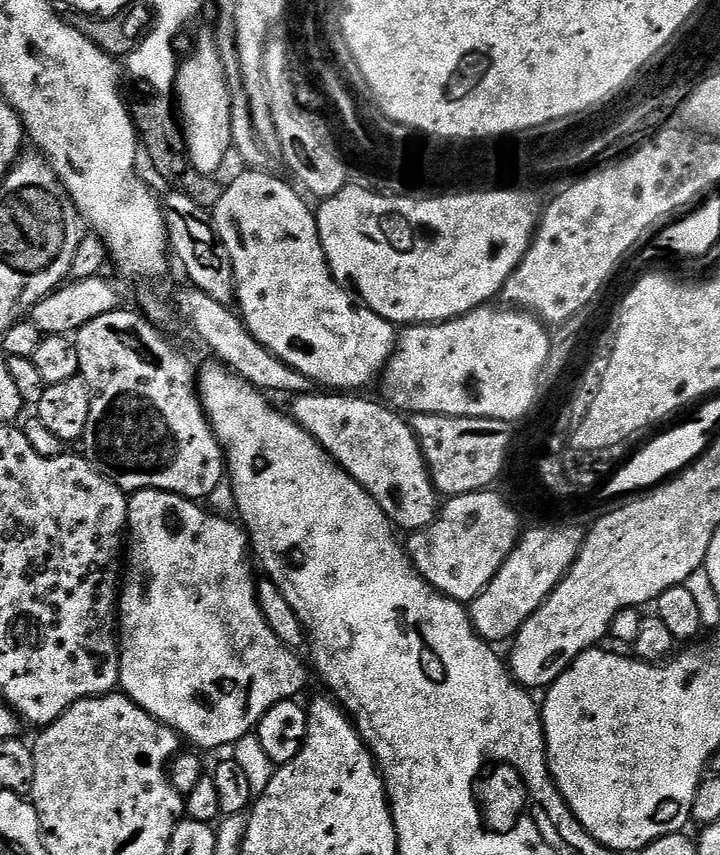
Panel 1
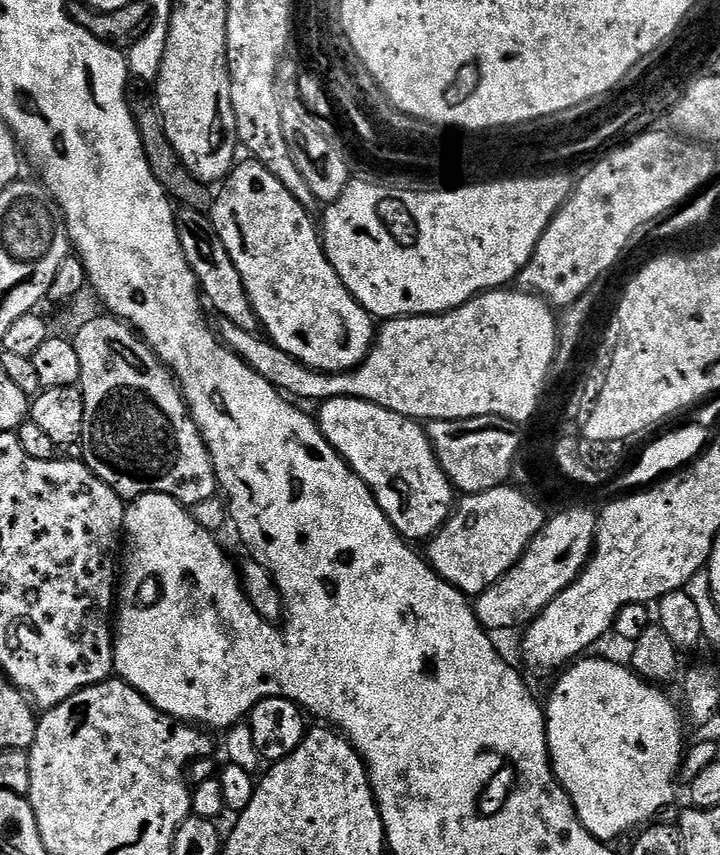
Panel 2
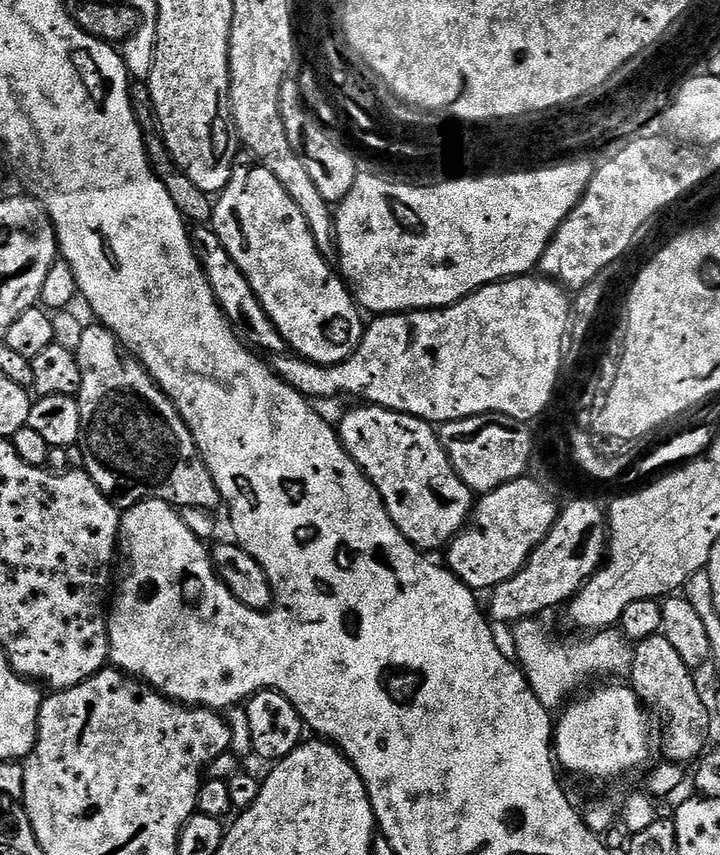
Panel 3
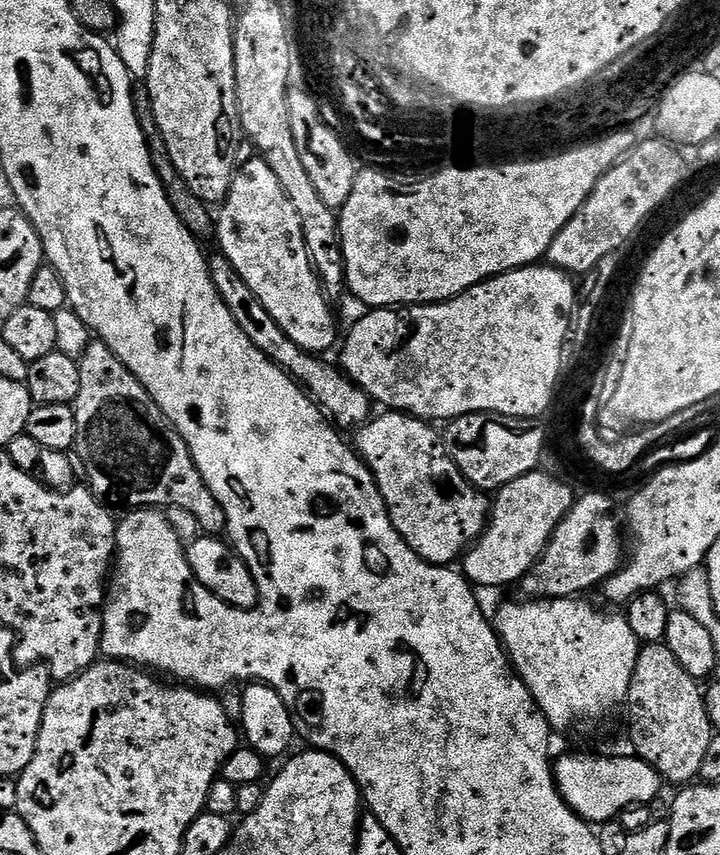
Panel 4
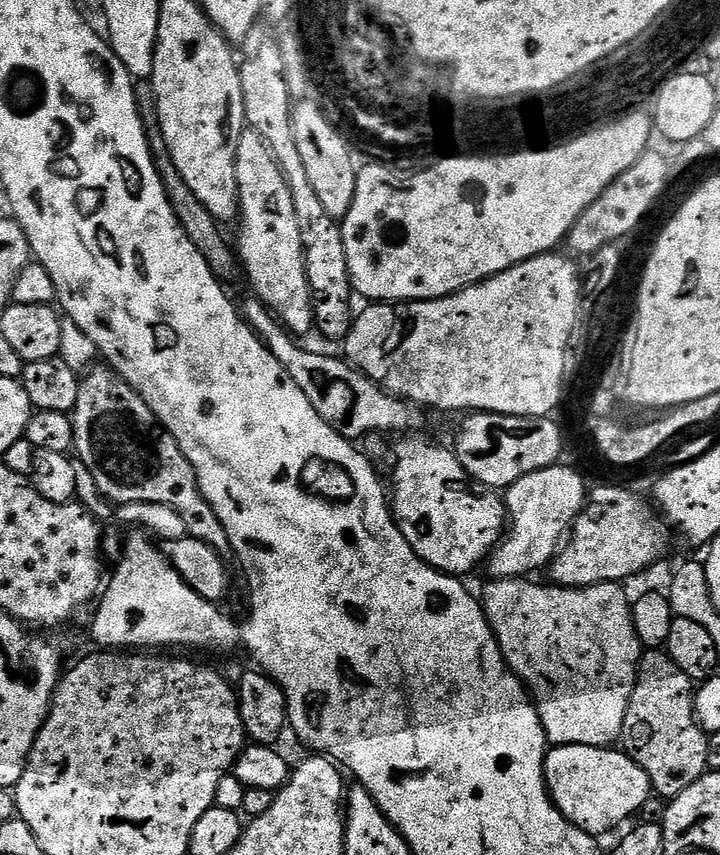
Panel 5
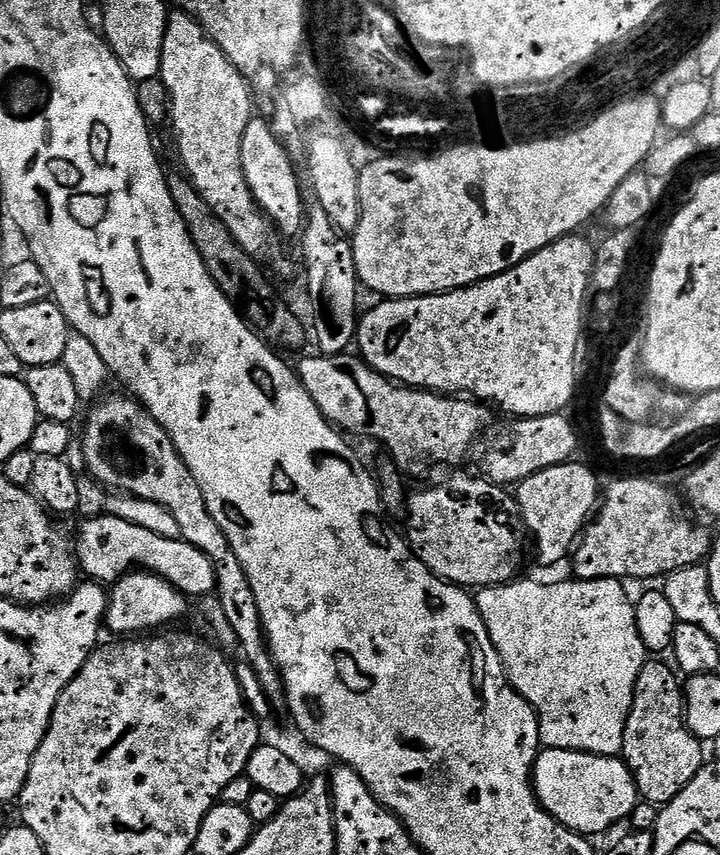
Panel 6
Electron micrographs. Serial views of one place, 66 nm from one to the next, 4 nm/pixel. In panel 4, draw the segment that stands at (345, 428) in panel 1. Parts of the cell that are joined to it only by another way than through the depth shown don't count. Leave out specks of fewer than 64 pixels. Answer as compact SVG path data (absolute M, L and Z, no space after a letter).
M388 410L385 416L373 415L368 423L361 424L355 433L354 448L361 460L368 465L376 485L388 507L392 525L402 538L429 564L452 566L467 553L468 549L484 535L490 519L490 500L480 489L475 488L458 470L454 458L444 445L443 435L435 432L427 420L409 416L403 412Z

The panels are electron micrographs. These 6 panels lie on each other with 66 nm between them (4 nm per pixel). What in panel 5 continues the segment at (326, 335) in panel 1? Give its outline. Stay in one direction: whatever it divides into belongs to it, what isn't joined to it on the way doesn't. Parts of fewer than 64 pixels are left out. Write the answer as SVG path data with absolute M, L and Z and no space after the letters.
M245 130L238 142L238 158L236 159L238 170L238 184L240 190L240 244L238 243L238 255L242 265L243 275L248 275L252 283L255 295L266 307L272 309L277 320L297 337L313 331L312 295L310 294L310 282L306 278L306 262L304 261L304 247L302 246L302 234L298 230L298 214L294 206L294 198L290 192L290 186L270 146L257 132Z

